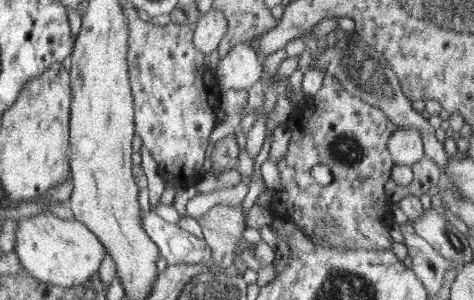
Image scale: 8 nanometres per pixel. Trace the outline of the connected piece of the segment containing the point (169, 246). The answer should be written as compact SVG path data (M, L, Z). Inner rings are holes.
M142 210L142 222L149 237L163 250L163 257L168 265L213 264L208 243L183 230L178 223L167 222L151 210Z

